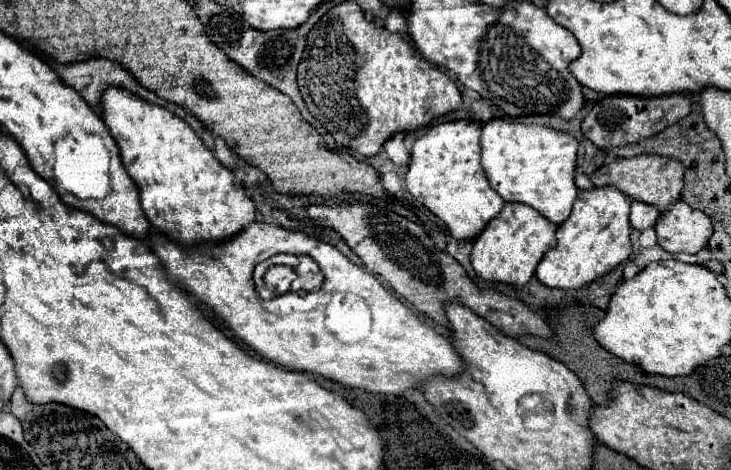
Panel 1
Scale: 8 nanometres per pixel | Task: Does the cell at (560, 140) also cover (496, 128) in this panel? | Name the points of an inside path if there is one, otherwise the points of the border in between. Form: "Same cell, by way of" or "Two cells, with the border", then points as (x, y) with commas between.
Same cell, by way of (542, 133), (521, 149), (494, 137)

